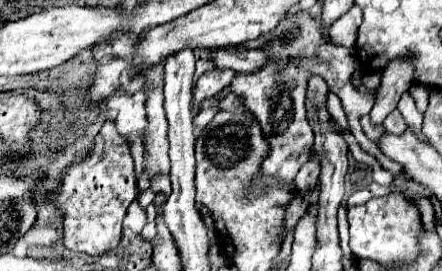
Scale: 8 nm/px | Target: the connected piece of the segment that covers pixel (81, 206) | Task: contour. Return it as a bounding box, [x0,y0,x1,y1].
[54,121,138,255]

